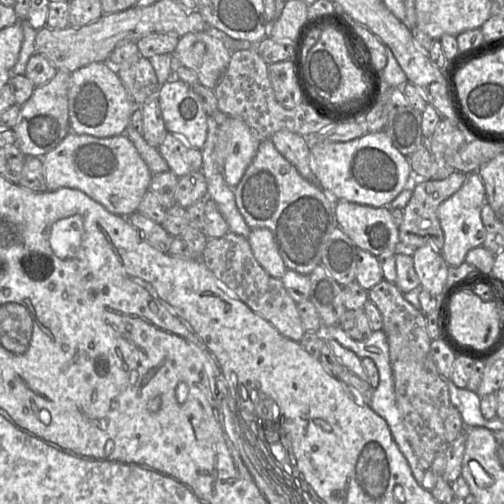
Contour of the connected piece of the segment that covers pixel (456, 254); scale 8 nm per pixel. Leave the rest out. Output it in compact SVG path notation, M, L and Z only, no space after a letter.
M477 172L466 174L466 181L461 188L437 209L437 217L444 234L443 247L440 250L449 266L459 266L473 248L483 245L486 237L481 219L481 210L486 203L486 192L483 181Z

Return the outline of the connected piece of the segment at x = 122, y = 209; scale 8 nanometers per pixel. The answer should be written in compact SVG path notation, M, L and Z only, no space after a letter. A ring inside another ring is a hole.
M70 132L42 157L46 188L75 188L122 217L134 214L150 189L153 174L126 134L98 138Z

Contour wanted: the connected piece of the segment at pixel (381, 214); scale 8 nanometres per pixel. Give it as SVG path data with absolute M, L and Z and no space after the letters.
M338 200L335 201L334 213L338 226L357 249L378 258L393 256L400 249L399 231L390 207L373 207Z

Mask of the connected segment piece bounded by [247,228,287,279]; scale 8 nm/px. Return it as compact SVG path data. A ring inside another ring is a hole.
M266 228L252 229L247 240L259 264L272 277L281 279L287 268L278 251L272 232Z

